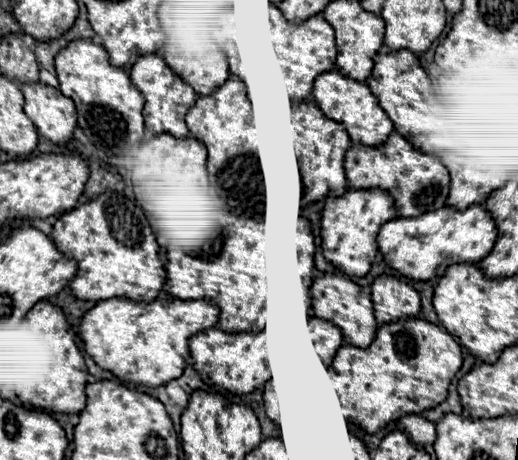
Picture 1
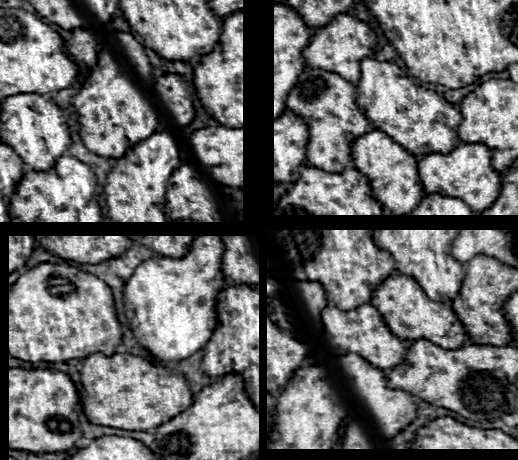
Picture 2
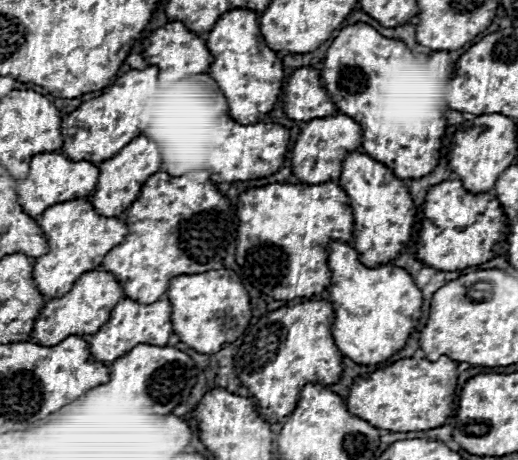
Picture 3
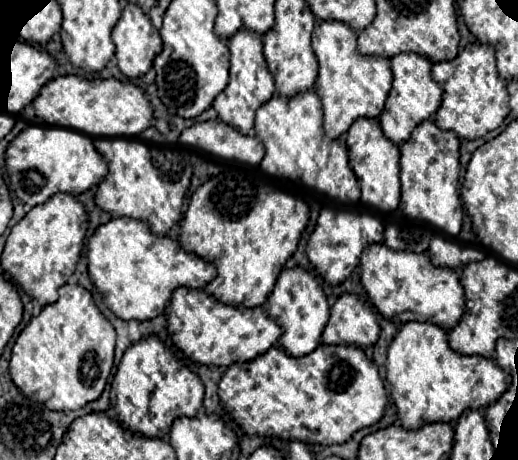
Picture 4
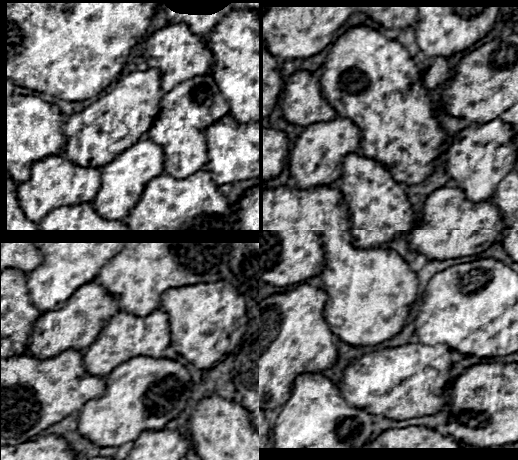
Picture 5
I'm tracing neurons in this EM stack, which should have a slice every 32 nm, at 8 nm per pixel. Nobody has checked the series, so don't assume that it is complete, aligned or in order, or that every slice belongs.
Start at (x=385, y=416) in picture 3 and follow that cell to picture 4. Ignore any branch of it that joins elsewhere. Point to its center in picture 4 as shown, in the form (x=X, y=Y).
(x=42, y=248)

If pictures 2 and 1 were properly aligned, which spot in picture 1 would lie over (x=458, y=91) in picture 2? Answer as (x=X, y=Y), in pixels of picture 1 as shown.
(x=430, y=55)

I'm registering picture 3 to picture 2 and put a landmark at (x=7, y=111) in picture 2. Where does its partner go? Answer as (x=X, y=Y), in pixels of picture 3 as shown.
(x=512, y=131)

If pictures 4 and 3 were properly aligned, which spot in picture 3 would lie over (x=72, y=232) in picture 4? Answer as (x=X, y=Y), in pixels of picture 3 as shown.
(x=376, y=380)

